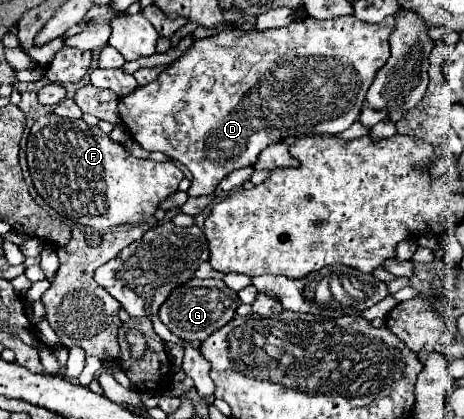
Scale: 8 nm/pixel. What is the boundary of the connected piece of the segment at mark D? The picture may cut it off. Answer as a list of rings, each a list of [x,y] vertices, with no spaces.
[[[338,16],[334,22],[322,22],[316,18],[306,18],[304,22],[292,22],[286,28],[274,28],[264,32],[244,32],[244,30],[226,30],[216,36],[194,40],[194,44],[170,66],[166,68],[154,82],[146,86],[138,86],[132,94],[120,98],[118,102],[118,114],[124,124],[124,128],[130,132],[130,136],[144,148],[144,150],[158,150],[164,152],[168,158],[178,160],[184,164],[192,174],[192,184],[188,188],[188,196],[214,196],[220,180],[228,176],[232,170],[254,166],[258,160],[258,154],[274,140],[296,140],[304,136],[318,136],[318,134],[330,134],[336,136],[352,126],[354,120],[358,120],[366,92],[376,76],[376,72],[386,64],[390,58],[390,44],[388,38],[394,30],[394,16],[386,16],[386,20],[378,24],[364,24],[360,20],[354,20],[354,16]]]

